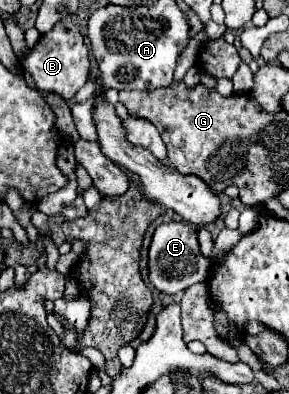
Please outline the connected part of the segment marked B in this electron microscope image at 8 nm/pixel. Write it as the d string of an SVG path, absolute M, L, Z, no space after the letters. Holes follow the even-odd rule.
M66 20L56 24L48 34L40 36L38 44L24 58L24 66L30 70L38 90L52 92L60 96L62 100L70 102L76 96L76 92L86 84L88 74L90 74L88 48L84 44L84 36L80 34L80 28L74 22L66 22ZM58 32L62 34L58 36Z

